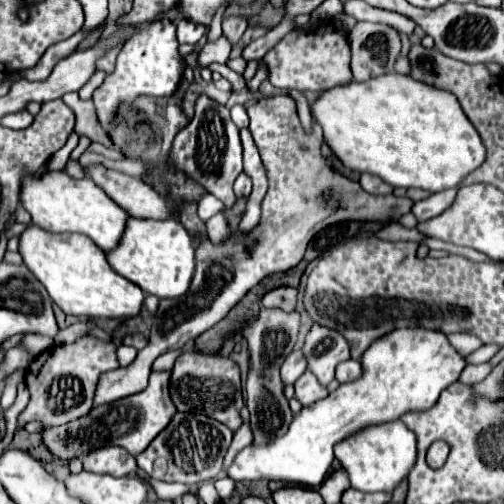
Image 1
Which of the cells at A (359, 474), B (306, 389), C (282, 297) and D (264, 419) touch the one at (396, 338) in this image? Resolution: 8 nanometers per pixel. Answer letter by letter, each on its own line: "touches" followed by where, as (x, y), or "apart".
A: touches (358, 430)
B: touches (317, 400)
C: apart
D: touches (276, 438)

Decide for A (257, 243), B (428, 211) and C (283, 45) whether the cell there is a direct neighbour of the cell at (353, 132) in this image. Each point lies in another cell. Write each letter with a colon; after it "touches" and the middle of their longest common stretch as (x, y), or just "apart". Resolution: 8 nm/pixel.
A: touches (321, 129)
B: touches (445, 189)
C: touches (337, 85)

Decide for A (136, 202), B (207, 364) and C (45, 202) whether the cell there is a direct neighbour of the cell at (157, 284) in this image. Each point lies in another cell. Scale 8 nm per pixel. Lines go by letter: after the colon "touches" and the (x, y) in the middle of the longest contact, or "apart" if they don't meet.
A: touches (149, 218)
B: apart
C: touches (119, 237)

